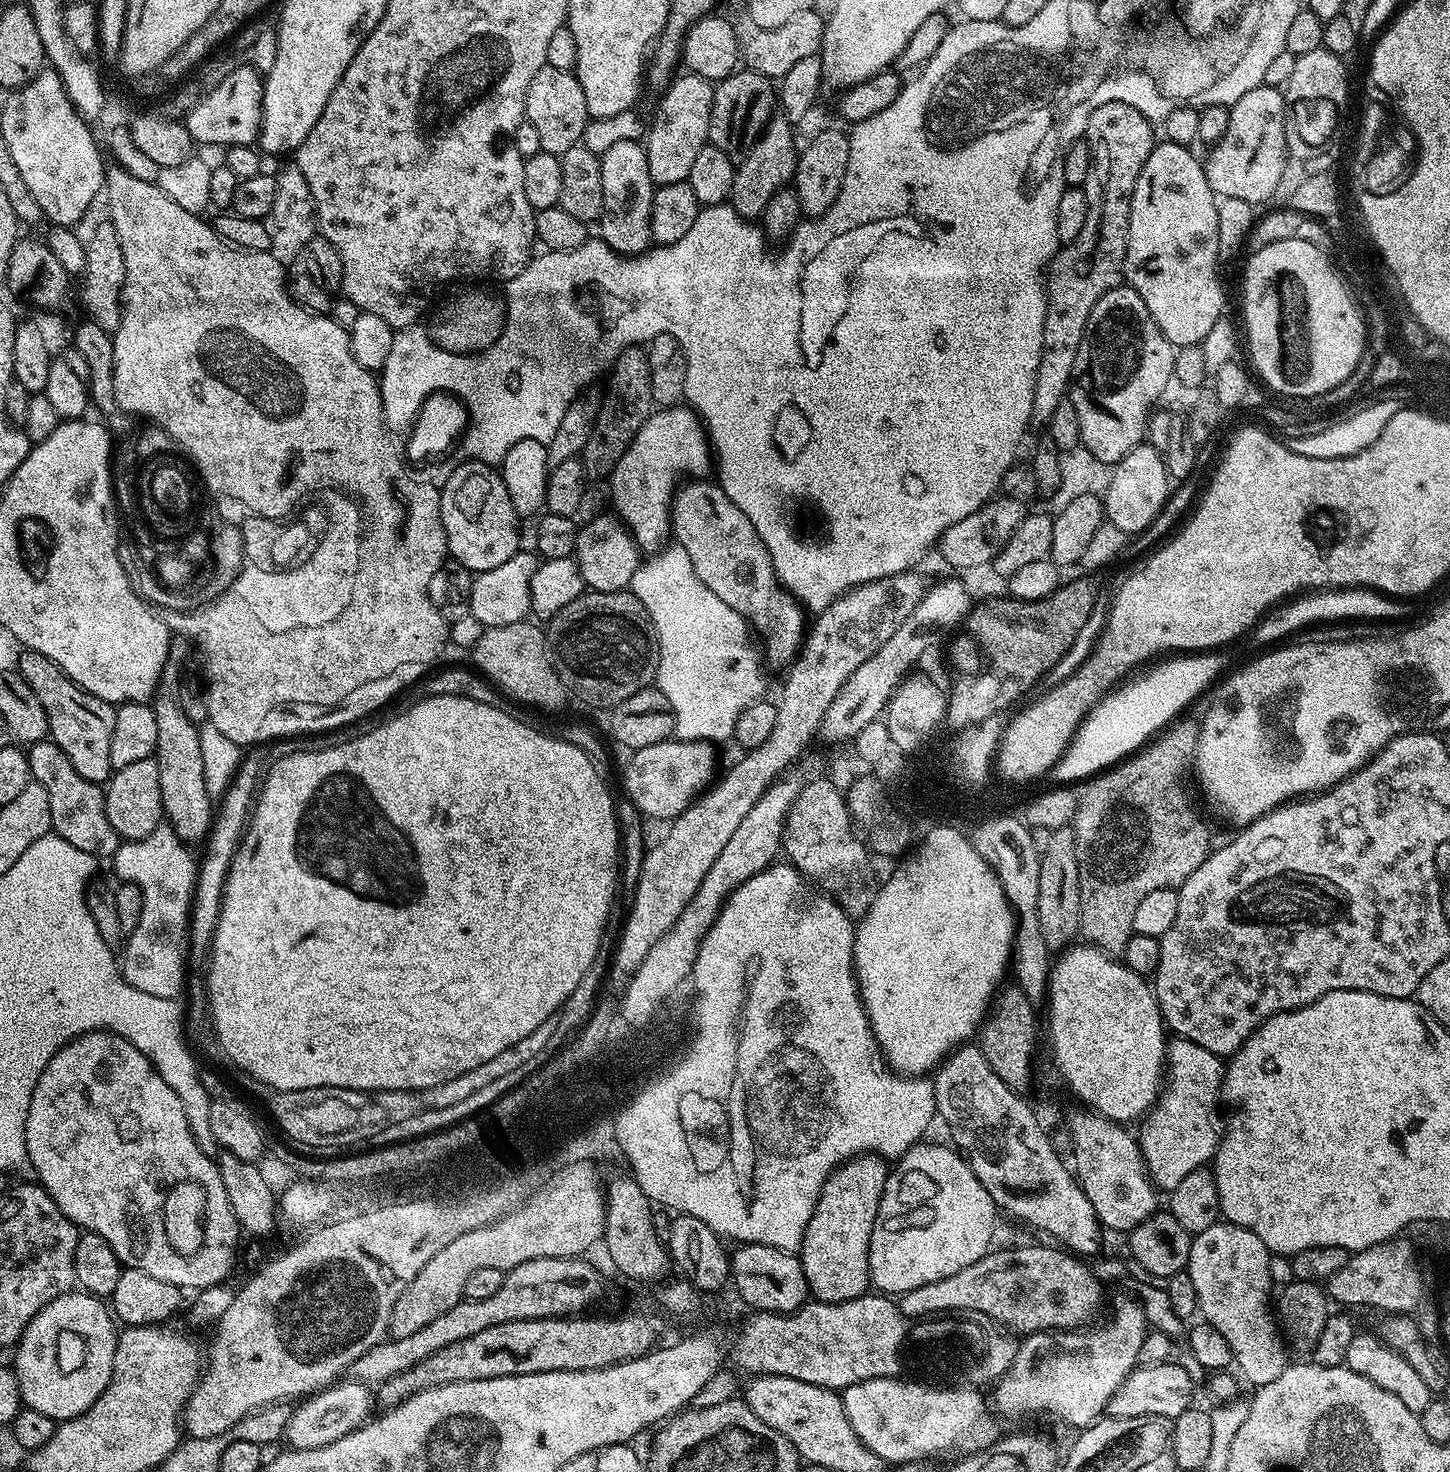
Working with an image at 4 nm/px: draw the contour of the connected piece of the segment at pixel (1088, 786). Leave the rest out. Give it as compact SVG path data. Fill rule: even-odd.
M1180 718L1171 726L1163 729L1151 742L1144 745L1139 752L1123 759L1119 764L1091 777L1083 785L1084 789L1079 789L1076 797L1076 813L1071 822L1071 828L1074 830L1074 846L1078 854L1078 890L1082 894L1082 918L1080 919L1080 936L1093 948L1100 948L1103 952L1109 954L1123 953L1126 942L1130 942L1133 936L1132 927L1134 926L1134 913L1141 904L1142 898L1146 898L1146 894L1152 893L1154 890L1162 890L1163 888L1179 889L1182 882L1186 882L1186 878L1190 878L1190 874L1194 874L1194 870L1198 870L1198 866L1202 866L1204 859L1210 854L1208 848L1208 824L1202 817L1196 813L1196 808L1192 805L1192 800L1188 797L1188 788L1184 785L1184 771L1191 769L1194 764L1196 754L1196 743L1200 737L1200 724L1197 721L1184 720Z

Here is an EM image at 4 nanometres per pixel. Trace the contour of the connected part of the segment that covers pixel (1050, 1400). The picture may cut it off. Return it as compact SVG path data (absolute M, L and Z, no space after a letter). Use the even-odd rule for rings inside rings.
M1132 1294L1114 1297L1112 1313L1102 1320L1079 1330L1025 1335L1014 1362L995 1381L996 1393L990 1396L994 1408L996 1403L995 1411L1001 1417L1053 1416L1075 1430L1083 1430L1101 1419L1118 1386L1137 1367L1144 1339L1150 1333L1144 1308Z

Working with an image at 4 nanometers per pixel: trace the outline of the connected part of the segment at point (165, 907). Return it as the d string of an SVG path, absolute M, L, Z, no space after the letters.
M162 822L145 840L129 840L121 843L119 850L110 858L110 864L116 867L121 881L136 884L142 892L141 921L133 932L127 933L122 955L124 980L134 986L134 990L143 990L154 994L154 998L177 999L186 988L186 965L188 963L188 917L192 910L192 892L196 888L197 861L192 860L189 845L178 838L175 830Z

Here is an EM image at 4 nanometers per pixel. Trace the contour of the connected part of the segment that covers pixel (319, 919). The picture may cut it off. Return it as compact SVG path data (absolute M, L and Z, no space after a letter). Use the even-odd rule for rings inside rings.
M457 696L426 698L404 712L396 712L393 717L393 720L388 720L385 724L384 721L377 723L376 728L370 730L370 734L362 734L362 738L354 738L354 742L346 742L342 746L330 746L330 750L290 754L278 761L268 771L268 777L260 786L248 818L248 827L245 828L244 836L232 859L206 973L208 1008L210 1013L212 1012L212 1024L216 1027L216 1036L220 1039L225 1054L242 1071L249 1072L256 1080L261 1080L259 1082L261 1085L278 1090L345 1088L363 1092L386 1090L413 1092L445 1084L458 1078L458 1074L474 1070L474 1066L482 1066L482 1062L490 1062L490 1058L502 1054L502 1050L514 1046L514 1042L522 1042L526 1034L534 1034L534 1030L538 1030L542 1022L553 1019L568 1003L570 994L574 994L574 986L582 982L594 958L601 955L600 943L604 940L604 919L614 908L614 901L610 898L610 864L621 855L621 831L617 825L614 797L608 793L608 788L604 785L605 777L600 776L598 770L594 770L588 755L578 746L562 738L556 737L555 740L552 736L543 736L538 729L523 724L520 718L502 714L502 710L494 710L494 706L482 706L482 702L474 702L470 698Z

